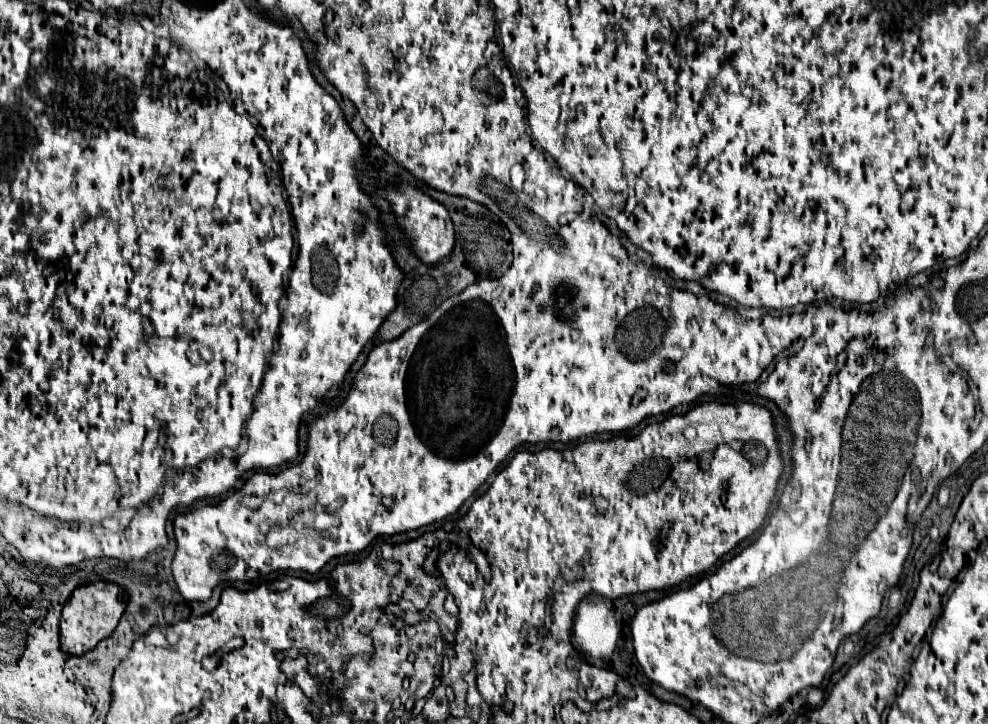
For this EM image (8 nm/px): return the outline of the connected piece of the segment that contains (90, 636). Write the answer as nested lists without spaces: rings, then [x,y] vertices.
[[[92,582],[76,588],[70,600],[64,604],[60,618],[60,642],[66,654],[84,654],[104,638],[108,638],[118,626],[128,604],[128,592],[112,582]]]

